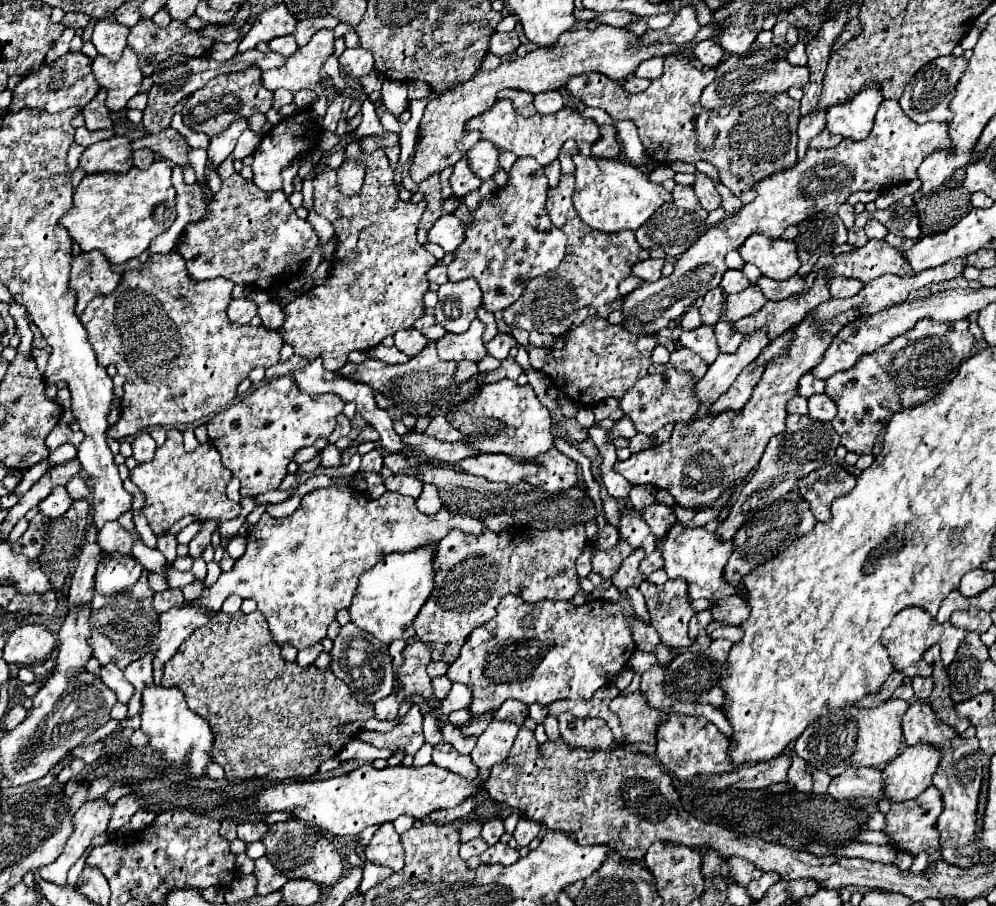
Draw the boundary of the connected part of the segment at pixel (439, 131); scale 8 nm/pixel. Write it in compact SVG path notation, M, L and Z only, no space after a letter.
M598 25L598 29L572 29L568 33L560 35L560 41L552 45L552 49L536 49L530 51L526 57L518 57L516 61L502 61L498 69L492 71L478 71L474 79L462 83L454 91L442 93L438 99L432 99L424 111L422 123L420 123L420 143L418 151L412 159L412 179L414 181L424 181L432 173L440 173L444 167L454 165L460 161L468 149L476 141L464 139L466 131L464 125L468 119L488 111L496 103L496 93L502 89L522 89L528 93L542 93L550 89L560 89L568 83L570 77L582 75L582 73L602 73L614 81L622 81L628 73L634 73L634 69L652 57L666 57L672 53L684 53L690 51L696 41L688 45L650 45L650 47L632 47L632 41L638 41L636 35L632 35L626 29L620 27L608 27L608 25Z

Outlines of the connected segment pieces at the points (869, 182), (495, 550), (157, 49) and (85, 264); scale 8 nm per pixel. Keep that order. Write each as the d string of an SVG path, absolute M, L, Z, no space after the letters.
M884 101L876 113L876 125L870 133L868 139L864 141L852 141L852 139L842 139L842 143L836 149L808 149L806 155L790 169L782 169L778 173L772 173L772 177L766 177L764 181L760 181L754 189L756 189L756 199L748 205L744 205L742 211L726 217L724 221L720 221L718 225L714 225L712 229L708 229L688 251L684 251L680 255L680 259L674 265L674 273L670 277L660 277L656 283L642 283L636 291L632 291L630 295L624 297L624 327L630 333L644 333L644 335L654 335L660 329L668 327L668 323L672 319L678 319L684 315L684 311L688 311L694 301L698 297L704 297L704 293L708 293L712 287L718 287L722 281L722 275L726 273L726 265L724 265L724 257L728 251L738 249L746 237L750 237L752 233L762 233L770 239L778 239L786 227L790 225L800 225L806 217L820 213L824 209L830 207L830 213L836 213L838 207L842 203L846 203L846 199L856 193L856 191L872 191L872 189L892 189L894 185L902 185L908 183L912 179L916 179L916 169L920 167L920 163L924 161L924 157L928 157L930 153L934 153L936 149L952 149L952 141L948 137L948 123L924 123L918 125L912 119L908 119L908 115L900 109L898 101Z
M584 527L574 529L522 529L522 531L502 531L492 533L484 531L480 535L466 535L460 529L452 529L438 545L436 545L436 577L434 577L434 591L428 597L428 603L422 605L420 613L414 619L416 635L422 643L432 643L432 659L452 663L460 655L460 649L466 637L486 621L496 615L496 607L500 599L508 593L520 595L528 603L536 603L542 599L552 601L568 601L576 591L568 591L568 587L576 589L574 585L574 561L584 551L588 543Z
M142 19L128 35L128 47L136 49L136 53L140 57L140 69L146 77L150 77L154 73L154 69L156 69L156 65L160 65L160 61L166 61L174 53L180 53L186 57L204 57L204 55L210 55L212 45L214 45L214 39L202 35L200 31L188 29L186 21L172 21L168 27L158 27L150 19Z
M90 251L76 255L70 271L70 289L76 291L78 297L76 313L82 315L94 297L112 293L118 287L120 277L122 273L114 273L110 269L110 261L104 257L104 253Z

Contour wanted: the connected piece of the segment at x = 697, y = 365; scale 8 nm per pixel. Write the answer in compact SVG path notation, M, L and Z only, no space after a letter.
M682 347L682 349L676 349L672 355L670 355L670 363L664 365L664 369L668 367L674 367L678 371L688 371L694 375L696 381L700 381L704 377L704 373L708 371L708 365L700 359L698 353Z

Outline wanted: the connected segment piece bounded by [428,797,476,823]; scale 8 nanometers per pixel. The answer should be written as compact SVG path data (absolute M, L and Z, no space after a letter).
M470 797L470 799L466 799L464 803L452 807L452 809L434 811L434 813L430 813L428 817L430 817L432 823L458 823L460 819L468 817L468 815L474 811L474 807L476 807L476 801L474 801L474 797Z

